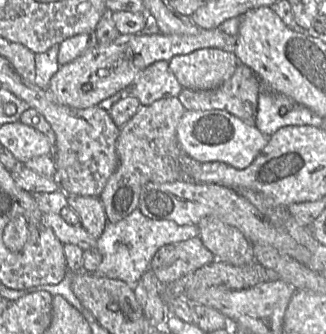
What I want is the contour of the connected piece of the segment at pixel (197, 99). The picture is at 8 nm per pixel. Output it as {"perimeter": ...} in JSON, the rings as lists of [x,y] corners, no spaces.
{"perimeter":[[[238,63],[233,75],[210,90],[183,88],[177,96],[186,110],[226,110],[249,125],[255,125],[258,98],[263,89],[260,78]]]}

